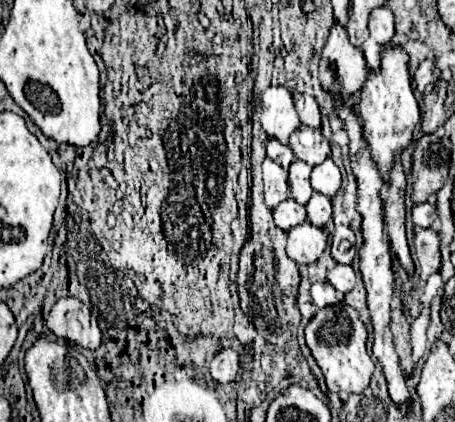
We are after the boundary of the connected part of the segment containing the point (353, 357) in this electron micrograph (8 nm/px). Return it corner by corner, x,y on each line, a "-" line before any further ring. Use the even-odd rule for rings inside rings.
347,304
323,308
305,328
305,340
323,370
329,392
337,394
361,394
373,376
373,360
367,354
367,330
359,320
357,312

